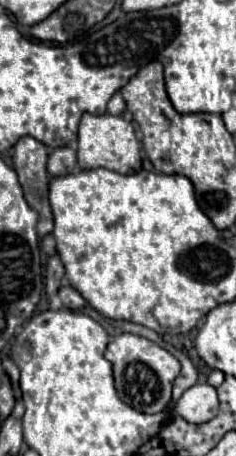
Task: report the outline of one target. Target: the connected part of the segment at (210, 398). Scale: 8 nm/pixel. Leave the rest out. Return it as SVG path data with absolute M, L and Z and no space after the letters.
M195 384L183 392L175 412L191 424L205 424L219 412L219 398L213 386Z

